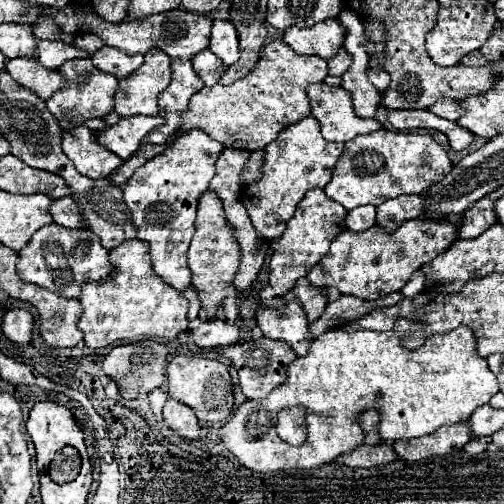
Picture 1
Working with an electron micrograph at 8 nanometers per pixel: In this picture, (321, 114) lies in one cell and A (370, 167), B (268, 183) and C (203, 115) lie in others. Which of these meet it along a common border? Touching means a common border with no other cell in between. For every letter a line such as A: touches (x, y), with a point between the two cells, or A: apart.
A: touches (364, 134)
B: touches (320, 131)
C: touches (308, 94)

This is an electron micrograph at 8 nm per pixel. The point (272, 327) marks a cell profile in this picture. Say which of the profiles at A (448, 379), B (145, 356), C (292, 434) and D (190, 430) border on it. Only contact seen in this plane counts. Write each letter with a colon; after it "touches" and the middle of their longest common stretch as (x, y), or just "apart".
A: touches (307, 349)
B: apart
C: apart
D: apart

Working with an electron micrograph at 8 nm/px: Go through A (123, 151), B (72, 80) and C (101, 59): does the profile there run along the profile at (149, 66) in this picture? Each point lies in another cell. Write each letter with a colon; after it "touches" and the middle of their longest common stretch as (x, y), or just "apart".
A: touches (140, 114)
B: touches (115, 94)
C: touches (135, 70)

